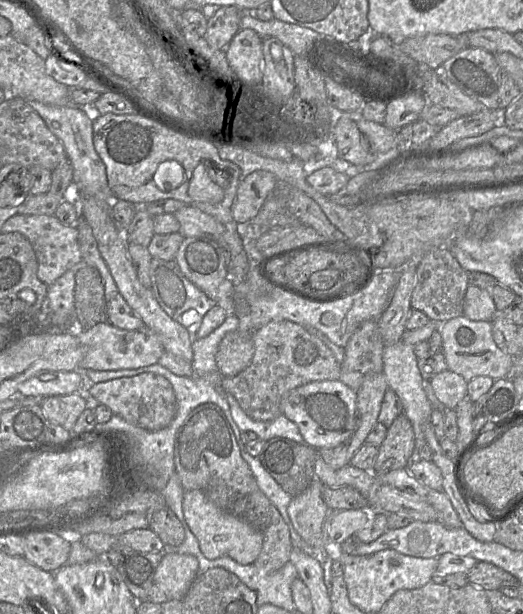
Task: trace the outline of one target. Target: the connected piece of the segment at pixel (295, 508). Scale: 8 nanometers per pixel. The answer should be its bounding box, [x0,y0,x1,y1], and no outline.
[288,475,327,568]

